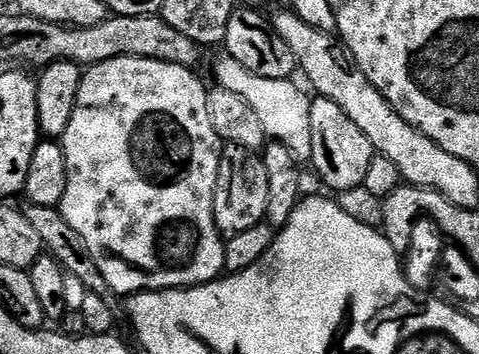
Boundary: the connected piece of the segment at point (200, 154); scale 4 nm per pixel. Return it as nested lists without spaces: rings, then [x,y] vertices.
[[[114,58],[83,70],[77,104],[73,108],[73,120],[69,120],[69,128],[65,128],[61,139],[65,152],[67,183],[65,196],[57,209],[69,224],[69,228],[73,228],[77,236],[81,236],[87,255],[95,261],[95,266],[101,272],[112,295],[115,293],[130,296],[141,294],[145,290],[181,290],[188,286],[203,286],[207,282],[216,281],[224,273],[225,242],[215,227],[213,212],[221,143],[213,128],[213,120],[209,120],[208,87],[203,86],[202,80],[195,73],[196,71],[188,66],[148,58]]]

